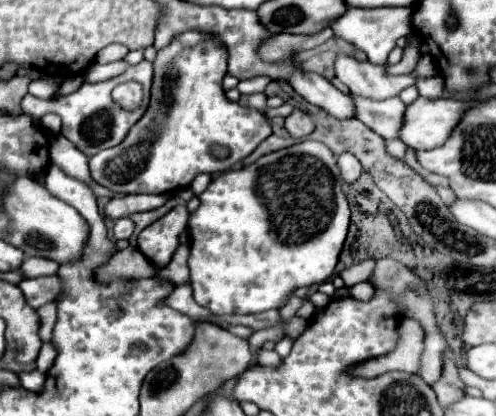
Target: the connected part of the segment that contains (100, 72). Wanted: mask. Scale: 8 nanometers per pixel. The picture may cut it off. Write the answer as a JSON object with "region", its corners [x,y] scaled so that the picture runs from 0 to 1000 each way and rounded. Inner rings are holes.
{"region":[[[248,144],[224,149],[224,154],[196,154],[196,159],[183,163],[183,183],[175,183],[171,192],[200,197],[200,192],[212,192],[212,188],[224,188],[224,183],[244,178],[252,163],[256,163],[256,149],[248,149]]]}

